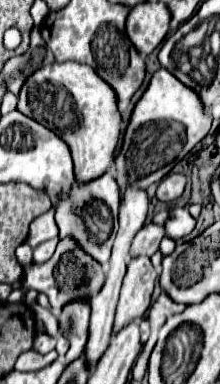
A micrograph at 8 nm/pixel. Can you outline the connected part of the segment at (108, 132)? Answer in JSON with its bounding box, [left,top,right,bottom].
[17,62,121,182]

